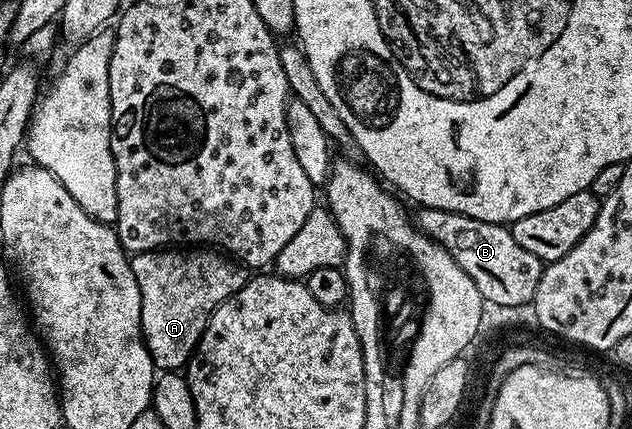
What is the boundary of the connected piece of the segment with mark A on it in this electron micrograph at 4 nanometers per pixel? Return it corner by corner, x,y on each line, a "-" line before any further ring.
166,247
146,253
132,254
133,274
139,283
141,296
141,338
145,341
154,366
161,371
181,371
189,364
199,339
213,312
235,291
249,280
251,273
246,266
230,259
224,252
209,247

